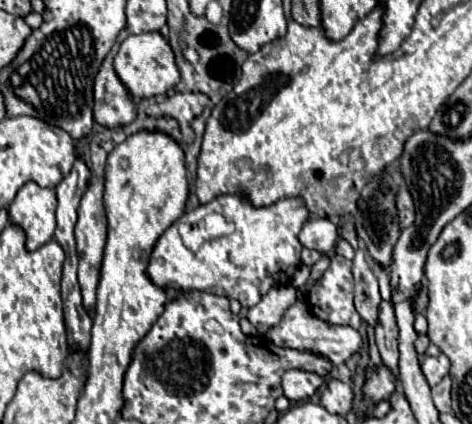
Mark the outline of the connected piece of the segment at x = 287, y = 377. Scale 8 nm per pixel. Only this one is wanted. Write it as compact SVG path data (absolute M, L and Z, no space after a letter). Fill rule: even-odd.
M287 370L283 374L283 394L289 400L293 400L293 402L311 398L321 384L323 384L323 378L317 376L315 372L307 372L307 370Z

